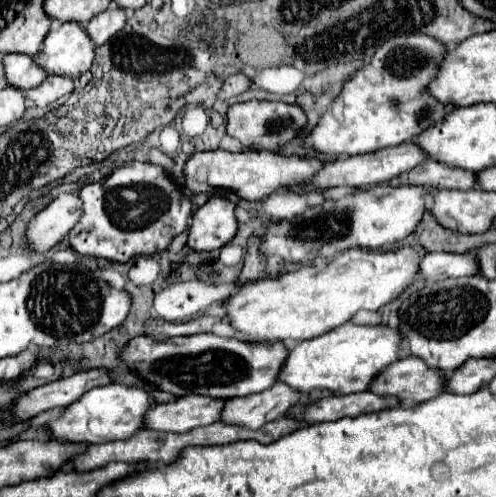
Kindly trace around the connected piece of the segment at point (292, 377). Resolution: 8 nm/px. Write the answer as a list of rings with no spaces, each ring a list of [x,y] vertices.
[[[346,322],[324,336],[304,340],[300,346],[290,350],[286,364],[282,366],[280,380],[292,386],[294,390],[330,390],[336,394],[364,392],[370,386],[370,380],[398,360],[402,346],[402,332],[384,324],[378,326],[358,326]]]

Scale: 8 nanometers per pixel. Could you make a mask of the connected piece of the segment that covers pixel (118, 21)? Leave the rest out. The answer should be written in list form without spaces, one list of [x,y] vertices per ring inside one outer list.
[[[110,4],[108,10],[104,10],[102,14],[94,16],[94,20],[88,22],[86,32],[92,38],[92,42],[96,46],[106,44],[116,32],[120,32],[126,24],[126,12],[122,12],[122,8],[118,8],[116,4]]]

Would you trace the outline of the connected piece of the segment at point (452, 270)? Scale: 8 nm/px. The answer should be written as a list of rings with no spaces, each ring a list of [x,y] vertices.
[[[428,252],[420,262],[420,276],[428,280],[446,280],[478,274],[478,260],[474,254],[452,252]]]

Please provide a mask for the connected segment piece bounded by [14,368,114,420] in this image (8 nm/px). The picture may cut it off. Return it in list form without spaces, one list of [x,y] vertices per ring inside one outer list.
[[[94,368],[94,370],[84,370],[76,372],[72,376],[64,376],[56,382],[50,382],[46,386],[40,386],[28,394],[24,394],[14,408],[14,418],[16,420],[28,420],[38,416],[44,410],[56,408],[56,406],[70,406],[76,402],[84,392],[96,388],[96,386],[106,386],[112,384],[114,378],[106,368]]]

